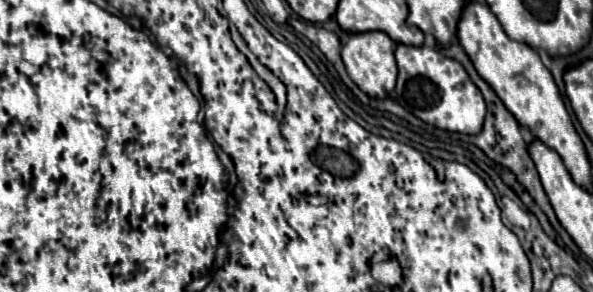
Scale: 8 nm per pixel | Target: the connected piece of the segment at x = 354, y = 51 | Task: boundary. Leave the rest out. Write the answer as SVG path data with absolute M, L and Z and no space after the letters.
M362 32L350 34L342 46L342 60L346 64L348 76L356 82L356 86L374 98L386 98L396 86L396 60L394 60L394 40L384 32Z

